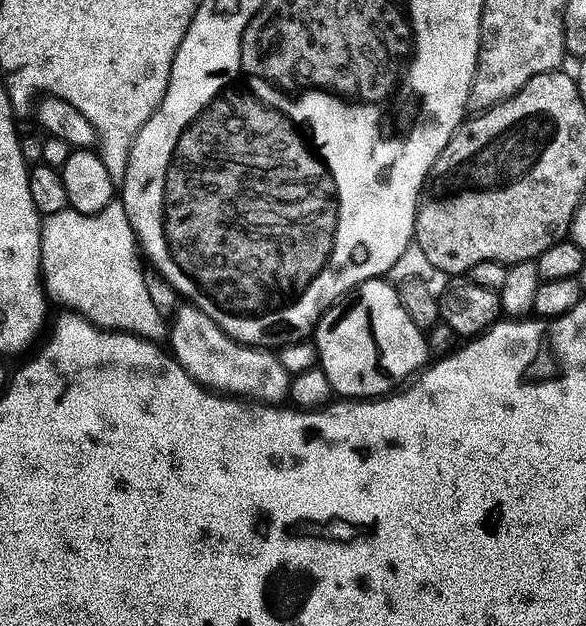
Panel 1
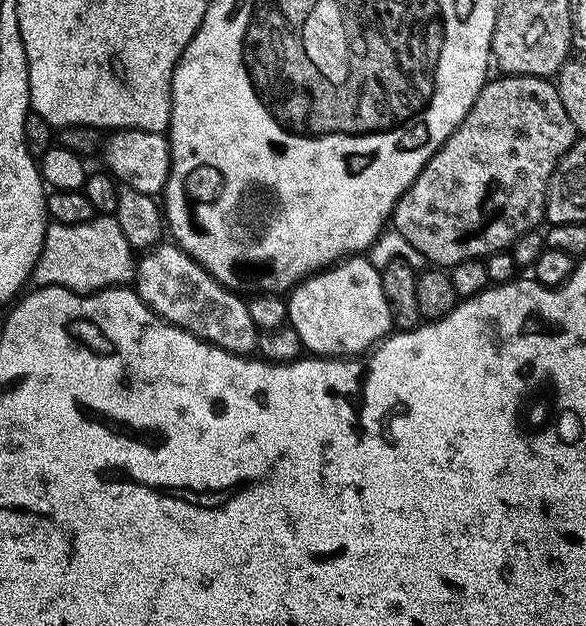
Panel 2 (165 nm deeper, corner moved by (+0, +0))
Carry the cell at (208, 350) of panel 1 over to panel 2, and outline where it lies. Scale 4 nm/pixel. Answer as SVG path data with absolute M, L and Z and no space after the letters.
M161 243L143 258L145 260L141 259L136 269L134 291L140 295L140 300L146 302L146 306L152 309L155 316L162 317L175 328L194 334L199 340L205 340L208 344L233 352L236 356L251 357L259 349L262 333L257 328L254 318L250 318L248 300L243 295L223 288L197 260L190 258L190 254L176 247L175 243Z

